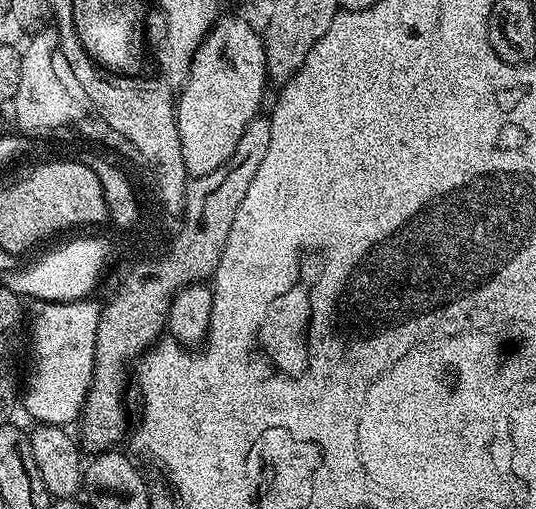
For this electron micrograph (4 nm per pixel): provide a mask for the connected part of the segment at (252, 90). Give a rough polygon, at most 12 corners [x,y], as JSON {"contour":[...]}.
{"contour":[[222,17],[176,99],[186,172],[215,172],[258,117],[265,43]]}

